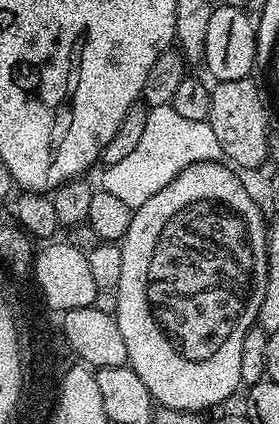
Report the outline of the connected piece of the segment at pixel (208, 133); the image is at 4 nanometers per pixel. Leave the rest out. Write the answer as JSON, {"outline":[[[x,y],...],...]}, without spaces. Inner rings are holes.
{"outline":[[[170,103],[150,108],[137,149],[133,149],[133,153],[128,153],[122,161],[117,161],[117,165],[104,170],[102,190],[113,193],[132,209],[140,207],[149,201],[149,197],[153,197],[153,193],[161,193],[161,189],[165,189],[173,177],[197,162],[197,157],[210,156],[207,155],[210,151],[219,151],[219,142],[210,122],[189,121],[189,117],[181,117],[181,113],[177,113]]]}

